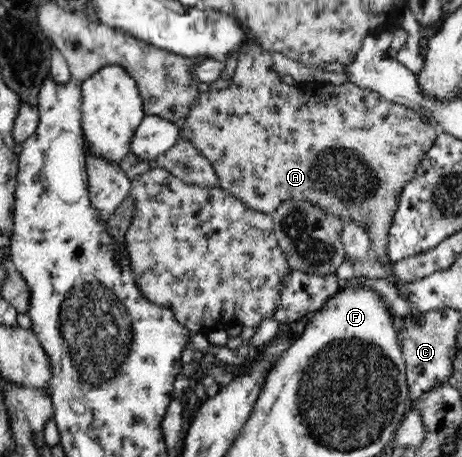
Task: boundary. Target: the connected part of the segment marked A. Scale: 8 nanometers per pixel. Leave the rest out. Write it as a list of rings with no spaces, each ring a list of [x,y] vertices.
[[[249,41],[240,48],[238,63],[232,76],[231,84],[224,90],[211,88],[209,91],[203,91],[197,94],[197,98],[192,106],[192,110],[185,119],[185,123],[179,128],[178,137],[185,137],[199,149],[201,155],[207,157],[211,161],[211,165],[219,177],[219,186],[230,192],[237,200],[248,206],[252,211],[261,214],[272,214],[277,210],[281,203],[286,200],[305,200],[317,207],[321,207],[323,211],[331,211],[333,215],[342,219],[351,219],[357,225],[365,225],[365,229],[369,231],[370,248],[373,251],[374,258],[379,259],[385,265],[389,264],[387,237],[392,223],[393,215],[398,207],[398,200],[403,187],[415,176],[416,168],[419,166],[425,153],[432,147],[440,128],[430,122],[424,122],[423,116],[414,109],[408,108],[403,104],[391,102],[376,92],[371,92],[366,88],[359,88],[353,83],[342,83],[333,85],[329,83],[319,83],[315,81],[303,81],[294,85],[286,84],[281,81],[281,75],[273,66],[271,51],[266,51],[258,43]]]

